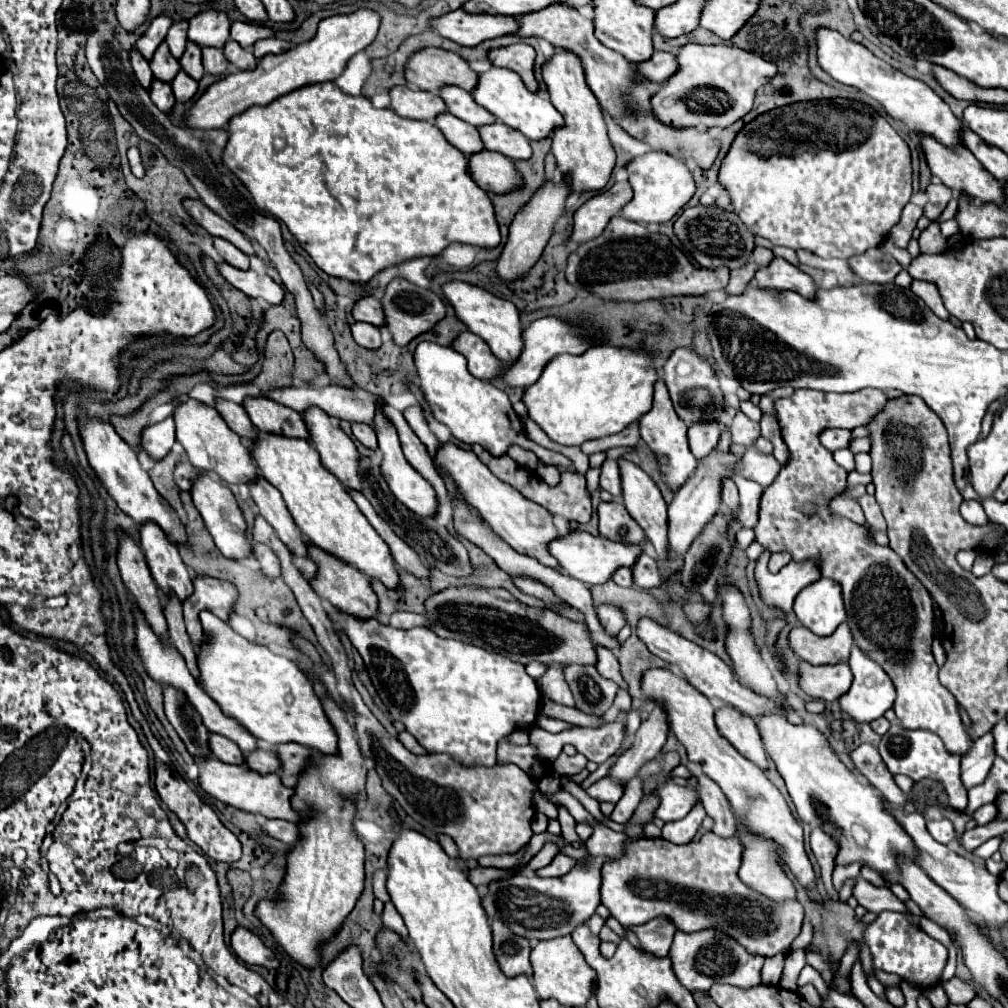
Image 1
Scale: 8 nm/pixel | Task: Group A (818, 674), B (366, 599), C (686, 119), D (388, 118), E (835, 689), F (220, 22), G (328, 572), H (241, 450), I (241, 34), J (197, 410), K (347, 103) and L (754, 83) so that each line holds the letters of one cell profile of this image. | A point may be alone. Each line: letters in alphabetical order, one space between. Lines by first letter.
A E
B G
C L
D K
F
H J
I

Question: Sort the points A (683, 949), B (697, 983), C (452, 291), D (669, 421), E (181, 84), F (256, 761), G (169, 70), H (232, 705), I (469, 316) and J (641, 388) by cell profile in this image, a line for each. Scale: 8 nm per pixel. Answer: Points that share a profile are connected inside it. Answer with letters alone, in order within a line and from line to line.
A B
C I
D
E
F
G
H
J

